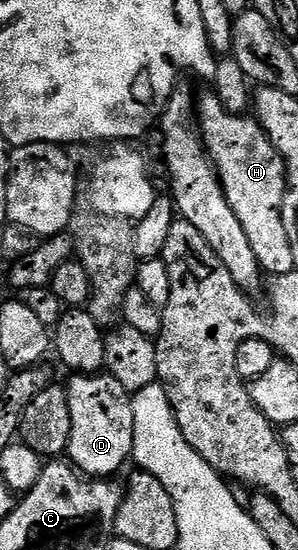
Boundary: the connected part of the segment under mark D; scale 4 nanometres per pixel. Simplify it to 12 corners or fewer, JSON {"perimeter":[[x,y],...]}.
{"perimeter":[[107,372],[66,382],[66,458],[104,480],[132,456],[134,412]]}

